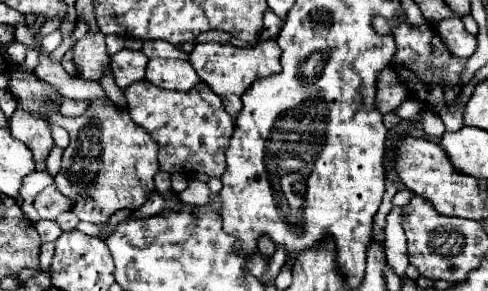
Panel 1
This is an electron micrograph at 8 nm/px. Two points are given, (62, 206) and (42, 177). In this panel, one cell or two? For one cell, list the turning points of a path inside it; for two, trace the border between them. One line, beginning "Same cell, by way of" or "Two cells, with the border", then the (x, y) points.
Two cells, with the border (41, 219), (37, 211), (33, 209), (34, 198), (46, 186), (51, 186), (54, 183)

